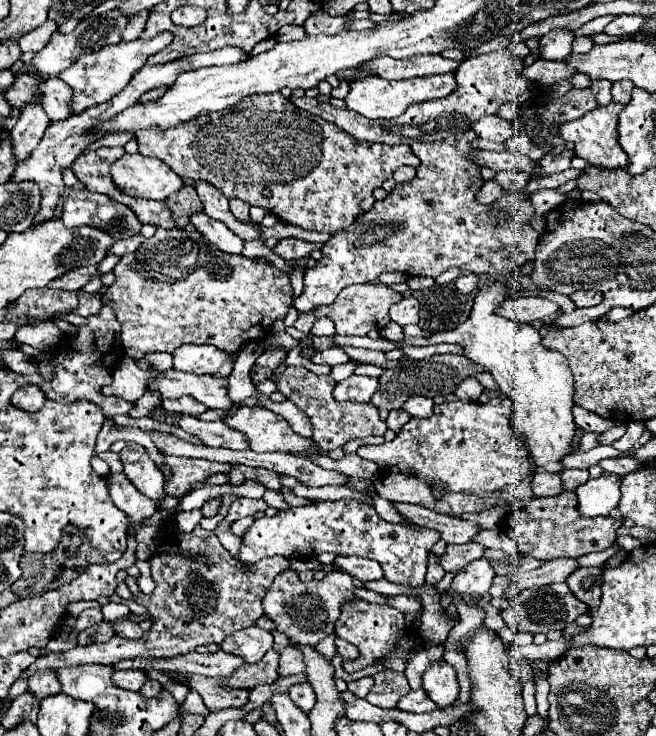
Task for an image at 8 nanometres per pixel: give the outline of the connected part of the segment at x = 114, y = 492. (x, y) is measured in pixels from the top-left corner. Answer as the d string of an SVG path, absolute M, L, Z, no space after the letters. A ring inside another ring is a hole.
M124 473L108 475L108 491L110 491L112 503L118 509L122 509L132 523L138 523L156 513L156 503L144 497L138 489L134 489L134 483L130 483L130 479Z

